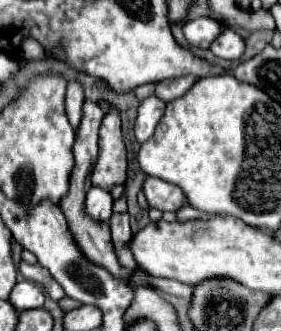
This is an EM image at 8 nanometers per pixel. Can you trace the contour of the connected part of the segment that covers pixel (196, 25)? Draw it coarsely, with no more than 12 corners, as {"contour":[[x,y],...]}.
{"contour":[[214,17],[186,21],[182,29],[192,47],[208,49],[224,31]]}

